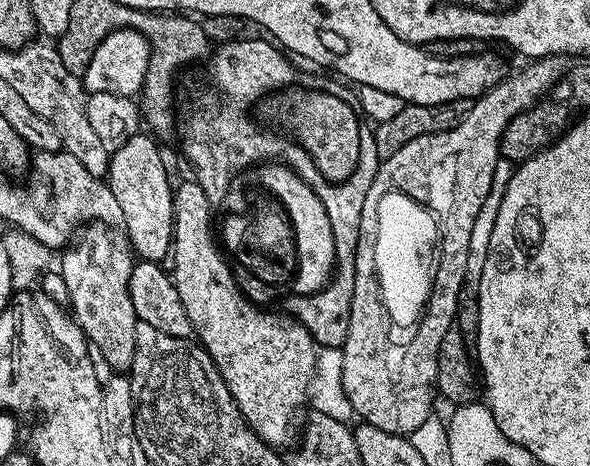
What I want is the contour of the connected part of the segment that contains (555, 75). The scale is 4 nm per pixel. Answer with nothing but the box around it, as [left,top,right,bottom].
[341,55,569,437]

